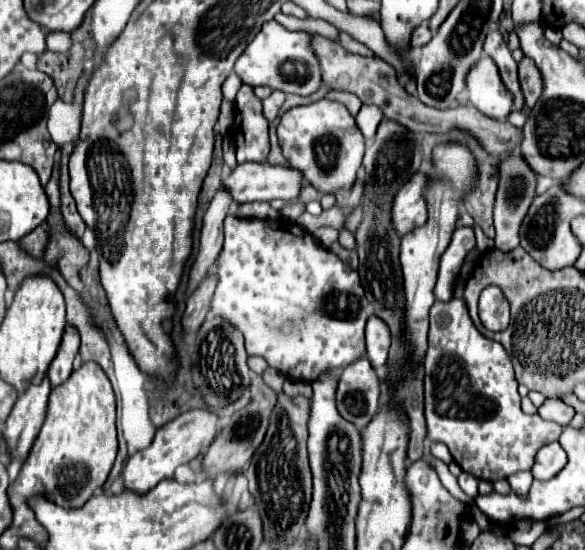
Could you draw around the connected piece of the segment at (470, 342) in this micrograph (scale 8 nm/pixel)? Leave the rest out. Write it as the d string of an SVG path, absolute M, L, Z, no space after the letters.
M450 300L446 304L436 302L430 310L430 334L428 334L428 350L424 358L424 388L426 388L426 424L430 442L444 442L450 448L450 454L458 462L458 466L480 478L480 480L500 480L508 478L520 470L532 470L536 452L548 444L558 440L562 426L556 422L546 422L540 416L524 414L520 410L520 394L518 382L514 378L514 366L502 344L484 338L476 326L470 322L464 300Z

